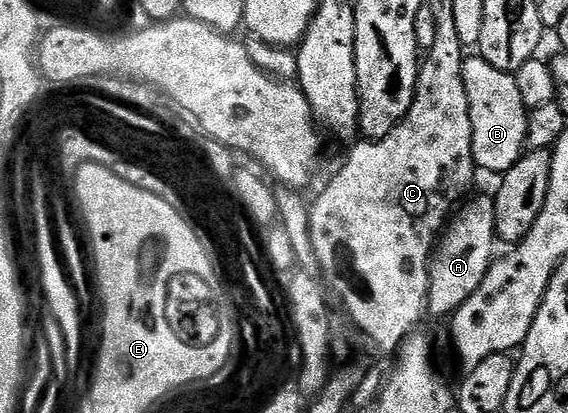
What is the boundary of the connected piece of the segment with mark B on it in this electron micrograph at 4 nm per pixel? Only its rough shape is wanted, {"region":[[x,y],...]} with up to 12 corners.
{"region":[[465,58],[472,161],[509,171],[528,140],[515,74]]}

